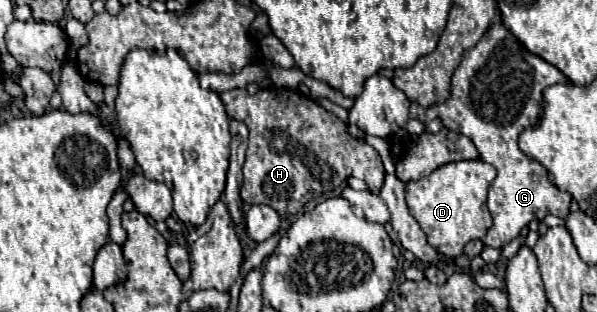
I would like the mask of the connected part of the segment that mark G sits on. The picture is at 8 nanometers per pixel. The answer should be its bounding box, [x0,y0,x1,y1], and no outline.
[410,23,572,249]

